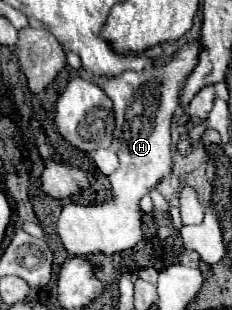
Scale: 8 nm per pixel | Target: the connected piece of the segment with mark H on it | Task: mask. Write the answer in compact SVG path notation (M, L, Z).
M198 39L192 43L186 43L178 53L174 53L168 61L162 65L150 65L142 71L124 71L118 77L98 77L92 73L82 71L80 75L98 87L114 101L114 117L116 117L116 127L114 127L114 137L112 137L112 151L118 155L120 165L118 169L110 175L110 185L112 185L112 199L106 201L104 205L88 205L82 207L78 203L68 203L56 223L58 235L70 255L86 256L93 253L120 253L126 249L132 249L140 239L142 239L142 227L140 227L140 197L148 193L150 187L156 187L164 177L168 177L172 169L172 137L170 137L170 125L174 119L174 111L178 107L178 97L180 91L190 77L190 71L194 71L194 63L198 63Z

